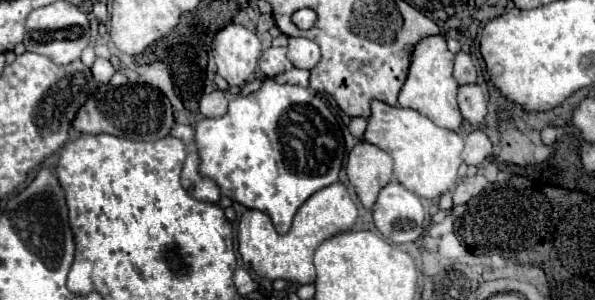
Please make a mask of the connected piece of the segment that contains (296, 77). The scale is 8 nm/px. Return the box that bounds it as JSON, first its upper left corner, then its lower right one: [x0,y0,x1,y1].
[272,68,310,88]

